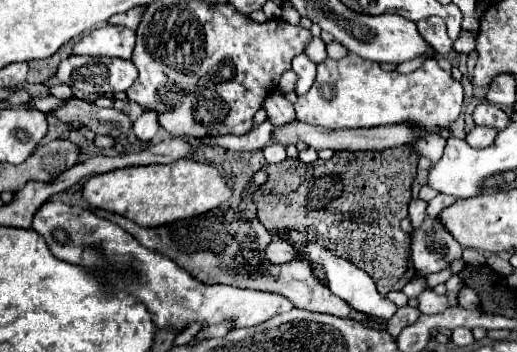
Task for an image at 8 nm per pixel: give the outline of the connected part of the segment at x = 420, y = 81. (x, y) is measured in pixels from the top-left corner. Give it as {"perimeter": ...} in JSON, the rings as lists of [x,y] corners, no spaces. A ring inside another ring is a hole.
{"perimeter":[[[347,53],[339,61],[327,57],[317,65],[315,83],[295,101],[295,115],[301,123],[325,129],[379,127],[415,121],[435,131],[437,127],[449,127],[459,117],[461,105],[461,83],[457,83],[449,71],[443,71],[435,59],[427,59],[421,69],[403,75],[399,71],[383,71],[377,63]]]}

